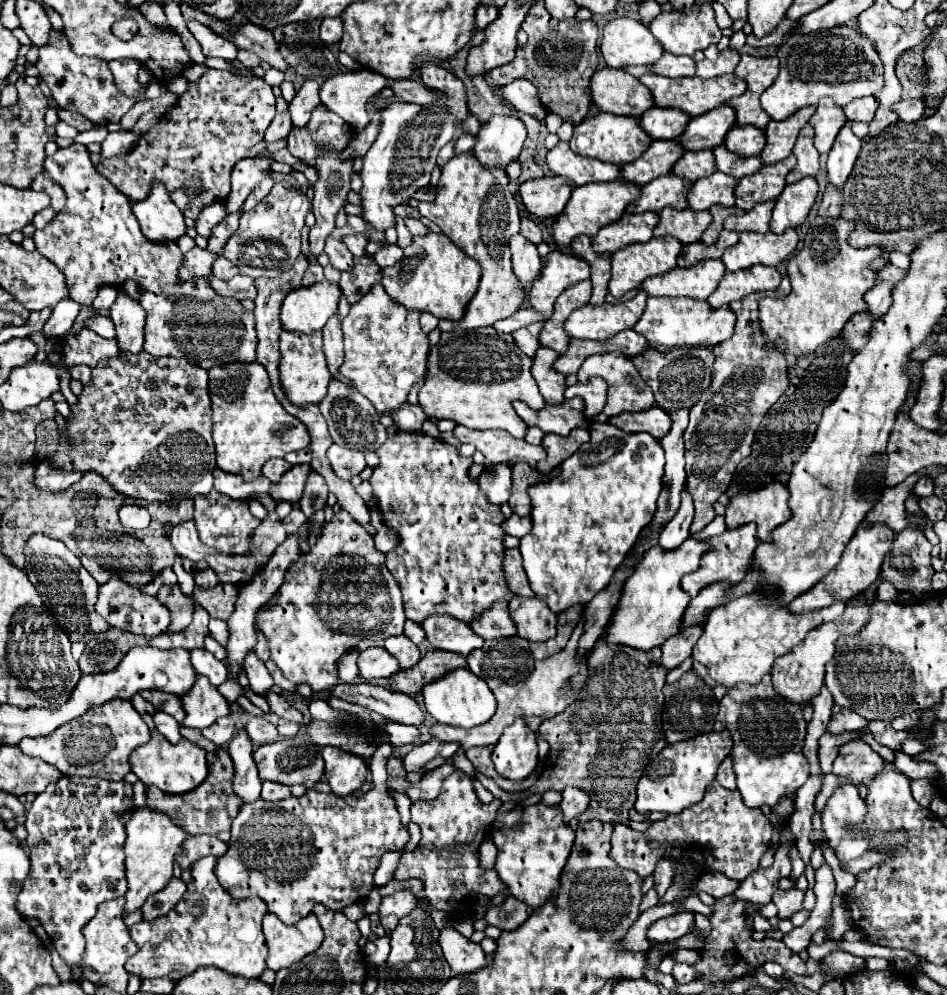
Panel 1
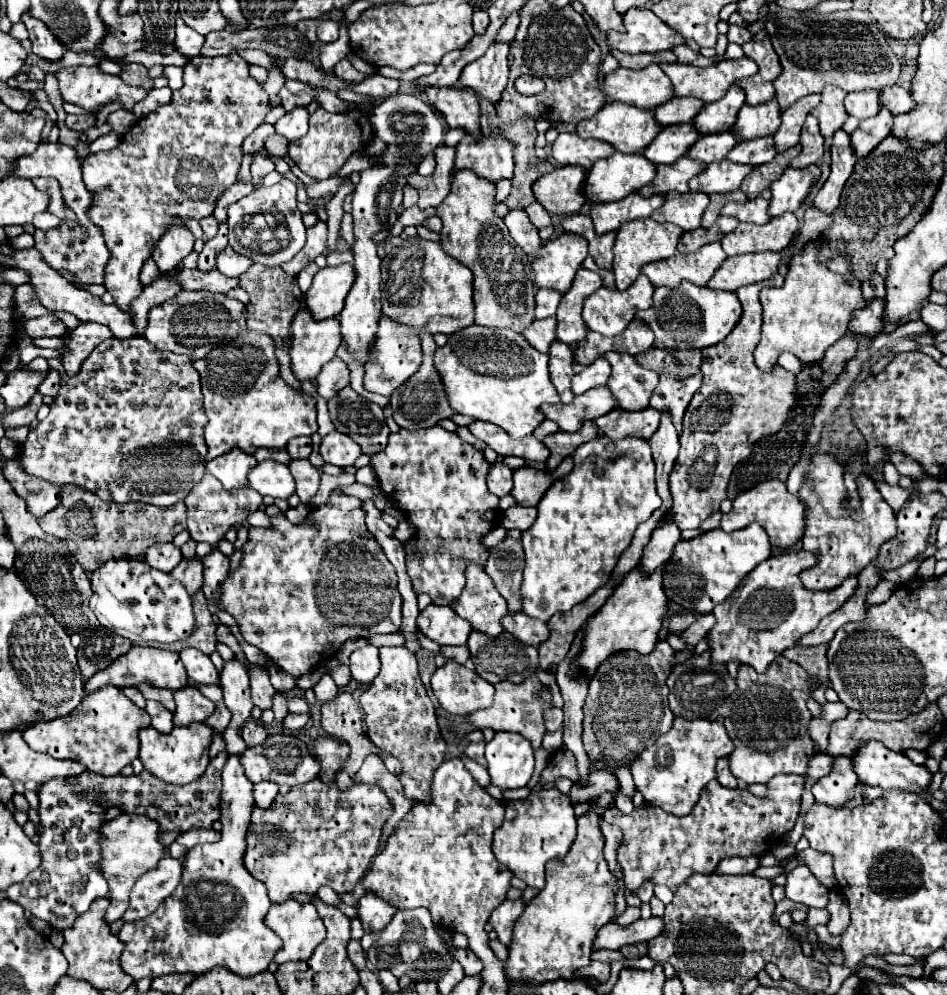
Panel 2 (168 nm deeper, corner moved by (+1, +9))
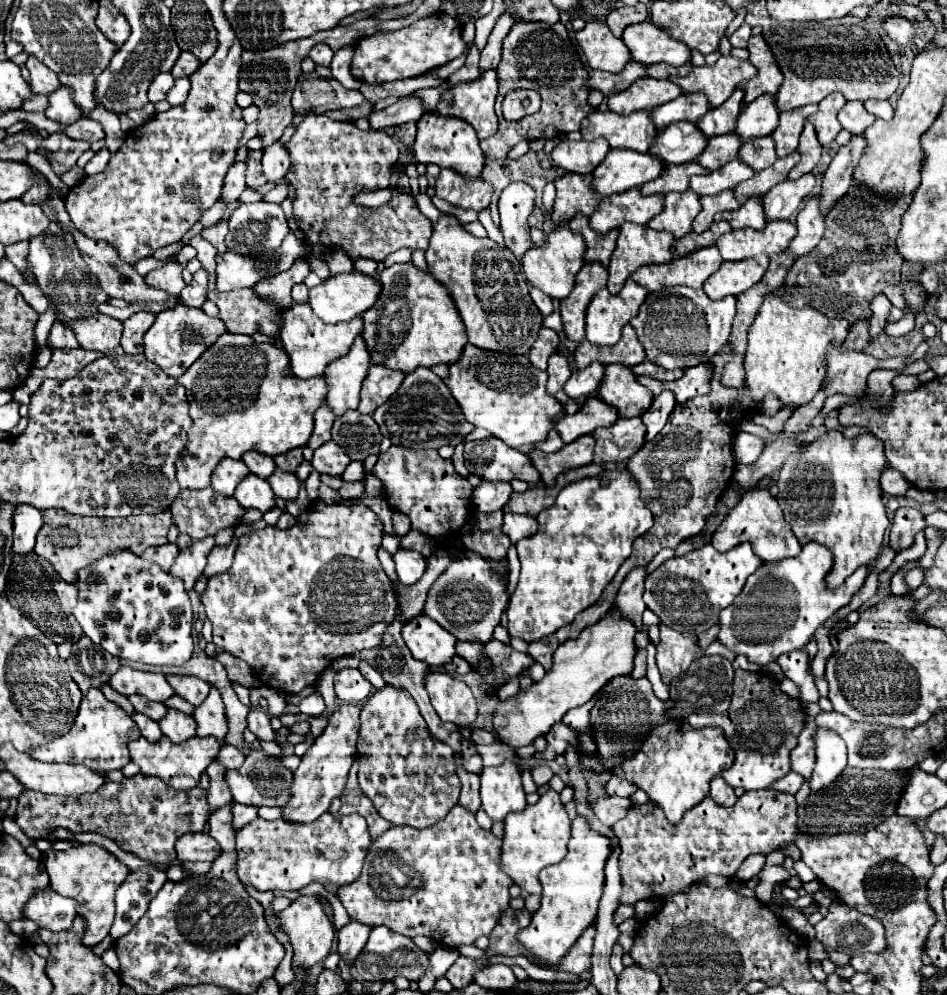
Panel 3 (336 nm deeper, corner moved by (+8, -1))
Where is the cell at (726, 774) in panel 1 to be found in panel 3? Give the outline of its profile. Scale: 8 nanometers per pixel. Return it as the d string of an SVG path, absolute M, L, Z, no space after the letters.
M718 775L710 783L710 799L714 799L720 807L732 807L738 797L734 795L734 789Z

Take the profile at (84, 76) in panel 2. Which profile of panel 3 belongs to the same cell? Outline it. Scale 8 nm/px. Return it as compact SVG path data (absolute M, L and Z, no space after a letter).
M60 87L56 93L52 93L48 97L48 109L46 109L46 117L60 123L60 125L72 125L78 117L80 117L80 109L78 105L72 101L72 93L68 87Z

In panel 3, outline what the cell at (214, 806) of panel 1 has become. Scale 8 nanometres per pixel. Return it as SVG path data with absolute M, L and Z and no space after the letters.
M134 775L122 783L106 781L96 793L84 797L58 797L36 791L24 791L18 799L16 819L18 827L30 839L48 839L58 827L70 833L100 833L118 843L120 849L152 863L166 863L176 859L174 843L192 829L204 829L208 821L206 791L200 787L178 791L168 789L164 781L148 775Z

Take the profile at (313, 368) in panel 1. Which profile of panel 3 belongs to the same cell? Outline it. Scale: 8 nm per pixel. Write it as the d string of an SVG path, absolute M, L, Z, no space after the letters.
M294 303L292 309L284 311L284 325L280 329L280 339L284 351L290 355L292 373L298 379L310 379L320 377L328 367L328 363L344 357L360 331L362 331L362 317L354 317L348 323L328 325L312 313L312 307L308 303Z

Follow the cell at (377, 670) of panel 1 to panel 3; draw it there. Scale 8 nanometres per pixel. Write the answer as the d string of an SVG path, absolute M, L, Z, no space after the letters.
M342 669L334 677L334 691L342 701L364 701L368 699L372 685L360 675L358 669Z

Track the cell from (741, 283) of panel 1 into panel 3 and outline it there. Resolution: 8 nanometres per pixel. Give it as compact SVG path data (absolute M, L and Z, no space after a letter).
M748 257L744 261L724 261L720 269L704 283L704 291L712 301L728 295L740 295L756 285L768 269L768 257Z

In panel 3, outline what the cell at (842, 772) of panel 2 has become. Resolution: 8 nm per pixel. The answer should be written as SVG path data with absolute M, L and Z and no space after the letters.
M816 727L812 733L814 749L816 749L816 763L814 773L810 777L812 791L818 791L832 783L846 767L846 745L838 733L832 729Z

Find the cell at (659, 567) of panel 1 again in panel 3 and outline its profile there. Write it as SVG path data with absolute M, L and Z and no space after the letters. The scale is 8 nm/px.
M612 613L612 615L606 615L604 619L600 619L596 625L586 627L576 639L568 639L566 643L562 643L554 651L552 669L546 671L546 675L540 681L532 683L528 687L528 691L518 691L514 697L498 703L498 707L494 709L494 717L492 717L492 727L494 727L494 733L498 735L498 739L514 749L530 745L536 737L546 735L556 721L562 721L566 711L588 703L612 677L628 675L634 667L634 655L636 655L634 635L636 635L636 629L624 615Z

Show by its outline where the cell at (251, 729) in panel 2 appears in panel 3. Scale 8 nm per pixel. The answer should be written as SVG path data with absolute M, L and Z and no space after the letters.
M222 745L222 749L220 749L220 753L218 753L218 757L216 757L218 761L220 761L220 765L224 765L224 769L238 769L242 763L244 763L244 755L242 755L242 751L238 751L236 747L232 747L232 745Z

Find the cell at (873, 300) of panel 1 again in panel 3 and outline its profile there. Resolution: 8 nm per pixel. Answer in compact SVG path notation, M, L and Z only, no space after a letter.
M828 347L826 377L822 389L826 397L842 393L852 397L862 397L866 391L866 379L874 369L901 370L906 366L907 357L874 359L866 353L842 351L842 347Z

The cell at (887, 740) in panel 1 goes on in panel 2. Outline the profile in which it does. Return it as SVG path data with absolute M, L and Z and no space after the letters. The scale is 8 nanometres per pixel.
M851 711L845 719L835 721L831 725L827 753L849 755L859 743L867 739L881 741L885 747L893 751L913 749L911 747L911 743L915 743L913 731L915 719L909 719L909 716L902 721L881 722L871 721L867 715L859 715L859 711Z

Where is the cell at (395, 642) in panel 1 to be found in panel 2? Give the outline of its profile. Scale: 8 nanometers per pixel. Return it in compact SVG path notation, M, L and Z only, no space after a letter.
M381 647L381 671L361 695L359 703L365 711L365 729L367 737L393 757L403 763L399 779L403 781L405 795L415 801L429 801L429 787L435 769L441 765L443 755L447 753L445 741L441 739L435 707L425 693L425 687L419 679L417 657L407 651L407 647Z

